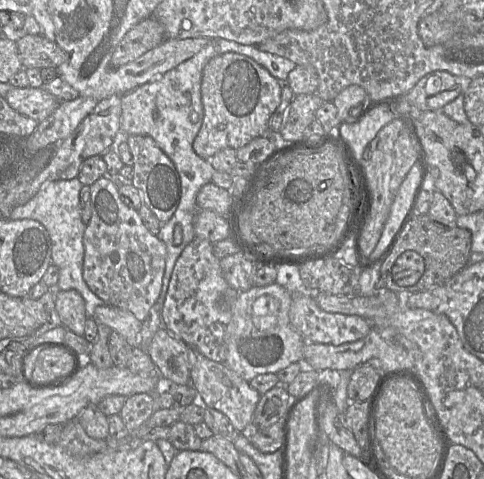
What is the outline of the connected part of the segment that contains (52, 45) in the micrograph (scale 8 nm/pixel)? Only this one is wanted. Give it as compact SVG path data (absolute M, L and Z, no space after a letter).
M26 34L16 44L23 69L57 68L66 60L66 53L59 45L42 34Z

